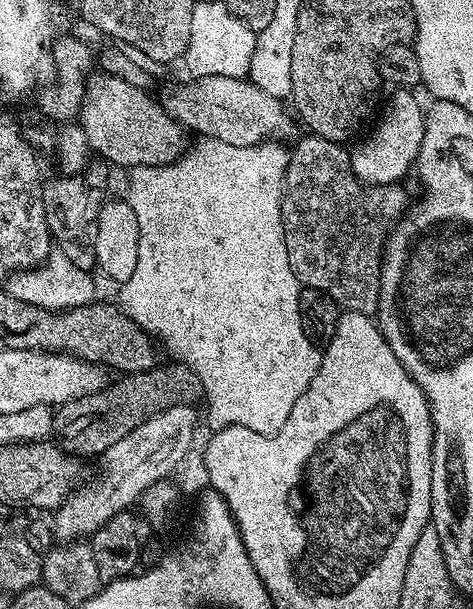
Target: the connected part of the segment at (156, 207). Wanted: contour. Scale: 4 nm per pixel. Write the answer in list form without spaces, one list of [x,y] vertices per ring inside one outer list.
[[[201,137],[186,152],[180,161],[171,165],[147,167],[140,165],[129,171],[129,193],[127,196],[131,210],[135,211],[136,222],[139,223],[139,255],[135,271],[131,279],[119,285],[121,301],[119,308],[139,327],[143,327],[170,353],[174,362],[189,361],[201,377],[205,377],[205,385],[209,385],[209,397],[213,397],[212,421],[217,425],[229,425],[229,421],[241,421],[241,425],[253,425],[253,429],[277,429],[281,421],[285,421],[285,413],[289,413],[289,405],[297,401],[297,393],[305,389],[305,381],[311,380],[321,362],[322,350],[314,345],[303,331],[303,323],[299,319],[297,304],[301,298],[302,284],[287,255],[287,243],[283,235],[281,222],[281,199],[285,183],[285,168],[289,166],[290,150],[284,149],[281,143],[262,143],[251,147],[231,147],[231,143],[223,143],[219,139]]]

